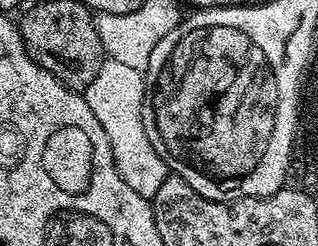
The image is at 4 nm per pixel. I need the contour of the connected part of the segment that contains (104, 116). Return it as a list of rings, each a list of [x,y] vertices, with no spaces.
[[[105,59],[104,65],[94,74],[94,82],[83,89],[82,95],[90,110],[94,110],[94,118],[102,122],[102,130],[106,130],[106,138],[110,138],[110,150],[114,158],[114,166],[118,174],[122,174],[122,182],[134,190],[134,194],[142,194],[149,198],[158,194],[162,182],[169,176],[168,163],[154,150],[150,137],[146,134],[146,126],[142,122],[142,106],[144,105],[144,73],[133,70],[122,62]]]

